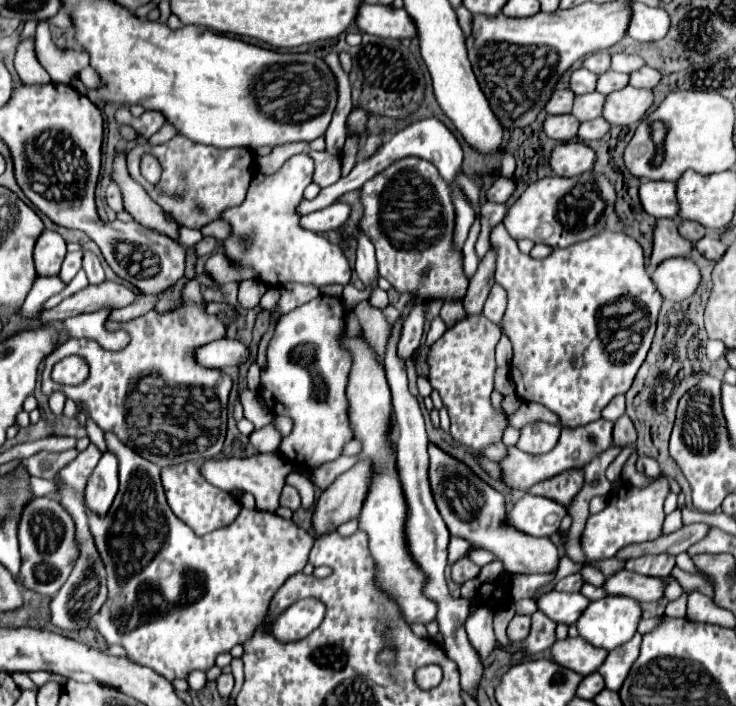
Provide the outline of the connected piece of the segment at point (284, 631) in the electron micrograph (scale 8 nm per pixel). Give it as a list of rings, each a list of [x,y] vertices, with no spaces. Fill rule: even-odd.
[[[316,598],[298,600],[288,610],[280,614],[280,618],[272,624],[272,634],[280,642],[292,642],[308,636],[316,630],[326,614],[326,606]]]

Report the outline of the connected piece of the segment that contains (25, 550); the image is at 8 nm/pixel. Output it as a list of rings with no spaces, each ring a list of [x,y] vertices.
[[[42,496],[34,498],[28,508],[24,508],[20,520],[20,552],[22,566],[18,572],[18,582],[36,594],[54,596],[72,570],[72,560],[76,560],[76,542],[74,542],[74,524],[68,512],[60,508],[58,500]]]

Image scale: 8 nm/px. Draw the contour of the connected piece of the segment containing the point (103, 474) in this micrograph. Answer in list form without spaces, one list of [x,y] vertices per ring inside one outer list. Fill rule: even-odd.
[[[106,452],[92,472],[86,488],[86,504],[98,516],[106,516],[118,492],[118,464],[112,452]]]

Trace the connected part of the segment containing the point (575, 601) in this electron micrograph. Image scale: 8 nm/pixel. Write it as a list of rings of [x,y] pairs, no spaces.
[[[548,592],[538,598],[538,608],[554,622],[572,626],[578,622],[580,614],[588,608],[590,600],[580,592]]]

